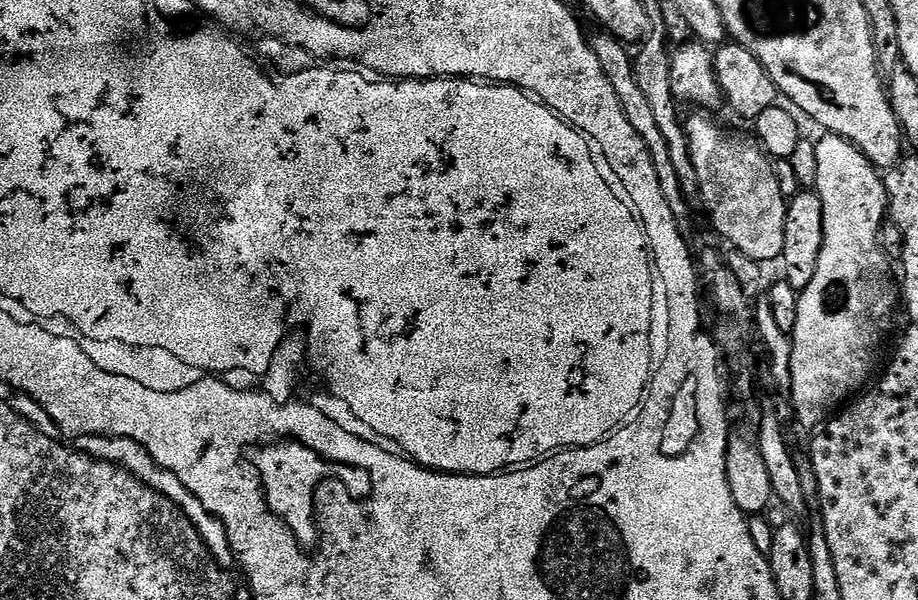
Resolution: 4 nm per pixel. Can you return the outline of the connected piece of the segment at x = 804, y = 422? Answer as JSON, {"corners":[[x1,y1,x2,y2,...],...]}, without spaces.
{"corners":[[831,134,821,137,815,141,818,176,814,191,822,202,824,241,818,254,818,270,814,270,810,286,799,293,797,324,790,335,790,403,794,420,804,428,812,428,811,430,819,429,845,401,855,397,858,390,865,387,863,384,868,379,873,379,872,367,876,364,880,343,892,328,888,319,891,318,892,311,898,308,898,288,897,285,896,288,892,285,892,280,888,277,890,260,880,246,880,228,889,215,888,191,884,189,881,173,846,138]]}

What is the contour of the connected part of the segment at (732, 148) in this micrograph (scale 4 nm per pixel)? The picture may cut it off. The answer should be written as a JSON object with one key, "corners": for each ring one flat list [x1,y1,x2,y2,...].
{"corners":[[696,114,700,116,692,116,683,121,684,133,688,136,688,149,692,155,692,161,694,162,694,170,698,170,698,186,700,187,700,199,702,201,702,208,708,211,708,216,712,219,712,224,716,227,716,232,720,236,725,236,729,240,731,247,740,251,744,255,748,255,749,258,757,260,759,262,766,262,766,260,779,261,784,254,784,243,786,242,786,214,788,213,788,200,784,192,780,189,780,180,776,177,776,172,773,161,769,159,767,155,751,139,743,140,740,136,731,136,728,132,723,132,714,121,711,120,711,115,708,114]]}

